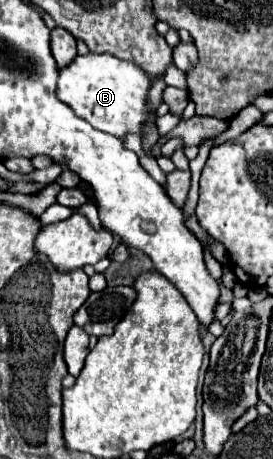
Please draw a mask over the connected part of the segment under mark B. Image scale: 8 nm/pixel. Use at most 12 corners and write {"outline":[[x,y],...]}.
{"outline":[[77,55],[57,99],[123,137],[147,121],[151,81],[131,61]]}

